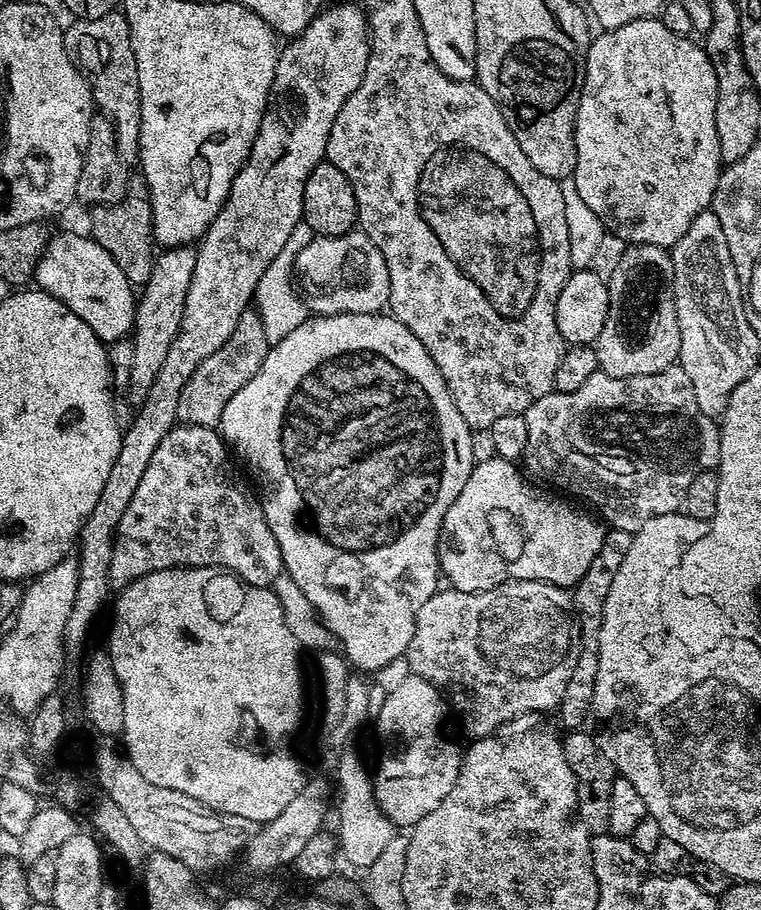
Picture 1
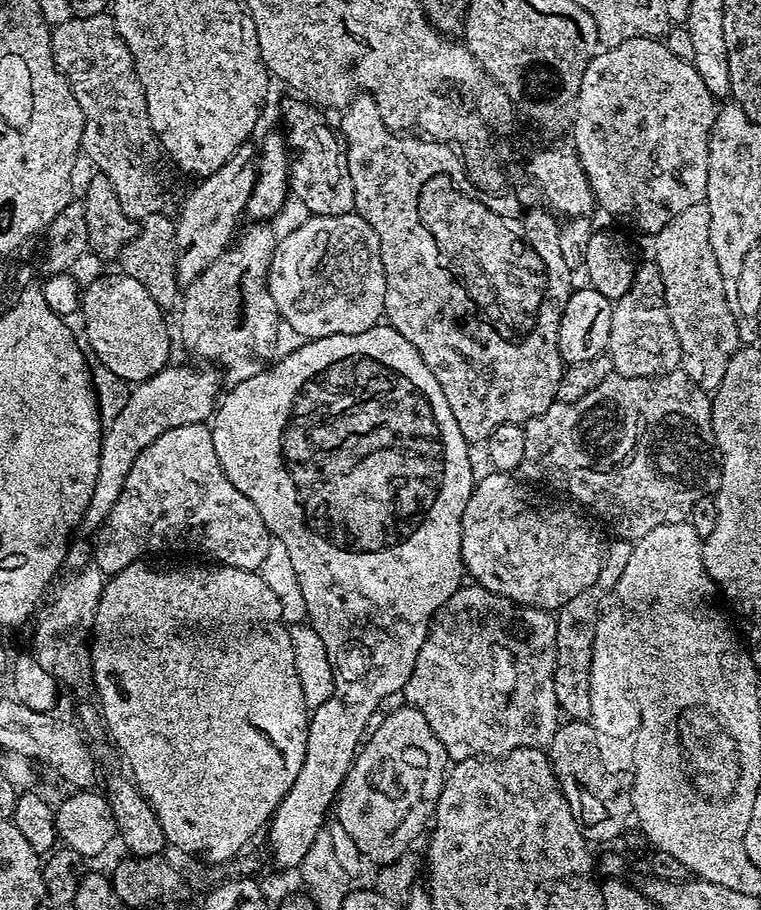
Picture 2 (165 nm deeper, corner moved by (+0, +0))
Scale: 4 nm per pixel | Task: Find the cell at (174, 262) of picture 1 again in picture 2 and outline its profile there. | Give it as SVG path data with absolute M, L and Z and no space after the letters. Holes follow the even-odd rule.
M251 143L244 144L214 174L203 177L200 184L184 200L176 222L176 279L187 286L202 270L211 266L223 252L228 251L237 235L236 223L245 215L248 199L256 181L258 152Z

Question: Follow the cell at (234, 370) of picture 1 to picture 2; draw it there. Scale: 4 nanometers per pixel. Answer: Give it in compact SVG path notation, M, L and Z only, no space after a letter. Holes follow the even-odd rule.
M271 223L249 225L228 251L183 289L178 304L180 336L185 346L204 362L219 366L229 385L241 384L264 371L276 356L275 343L281 322L274 298L268 293L268 267L274 258L278 236Z

